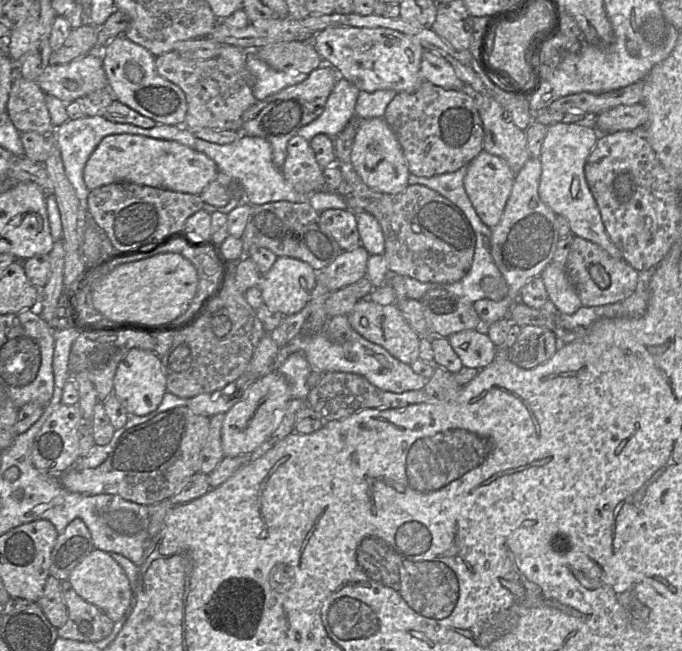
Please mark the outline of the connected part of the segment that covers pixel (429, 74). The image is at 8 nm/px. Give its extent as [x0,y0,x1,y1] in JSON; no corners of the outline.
[420,50,464,90]

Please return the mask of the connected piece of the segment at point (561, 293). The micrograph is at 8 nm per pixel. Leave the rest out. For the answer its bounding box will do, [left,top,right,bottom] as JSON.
[540,262,582,315]

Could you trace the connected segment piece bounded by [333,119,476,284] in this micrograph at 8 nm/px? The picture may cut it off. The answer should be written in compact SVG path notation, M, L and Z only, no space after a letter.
M352 119L334 138L335 165L340 168L344 183L341 191L333 192L341 192L345 196L349 210L365 211L377 219L384 235L384 255L388 262L390 275L398 274L420 282L438 284L455 283L461 280L471 268L476 246L475 232L465 214L454 203L424 185L408 185L404 191L398 194L381 193L368 187L351 162L352 145L358 127L359 121L357 123Z

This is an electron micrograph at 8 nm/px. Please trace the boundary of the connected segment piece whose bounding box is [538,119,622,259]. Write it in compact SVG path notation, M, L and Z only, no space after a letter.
M555 123L547 126L540 162L542 174L538 193L540 199L556 214L565 217L570 225L571 234L589 240L611 257L621 259L622 254L610 240L603 225L601 214L585 178L586 161L596 145L600 133L591 123Z

